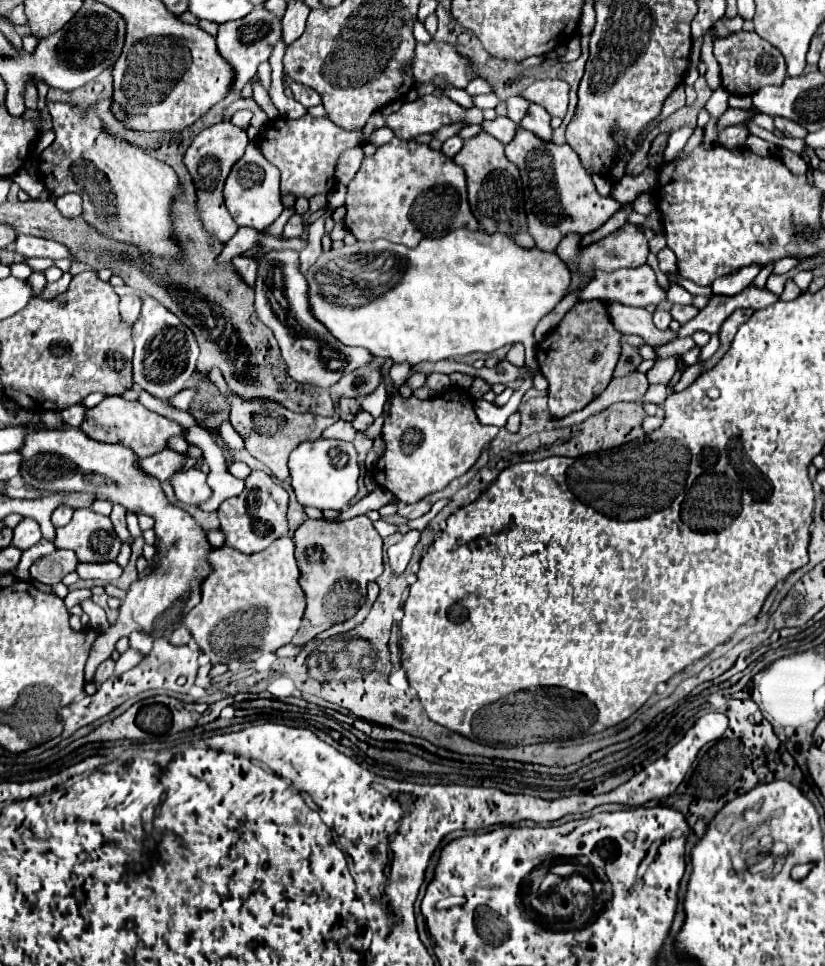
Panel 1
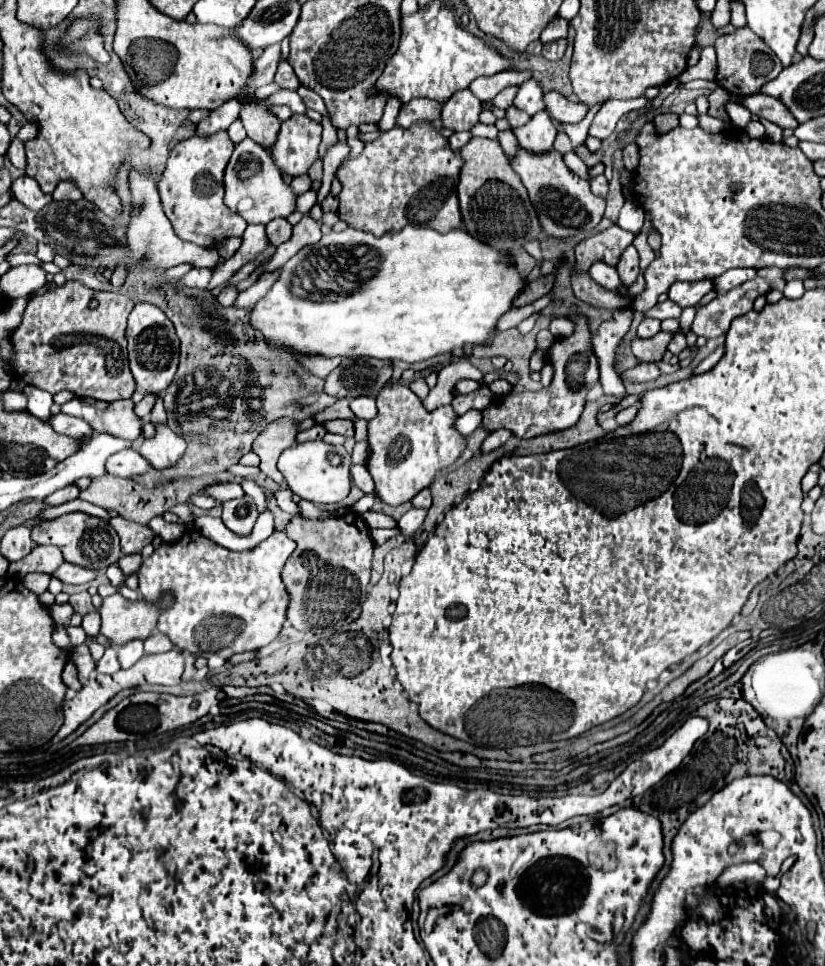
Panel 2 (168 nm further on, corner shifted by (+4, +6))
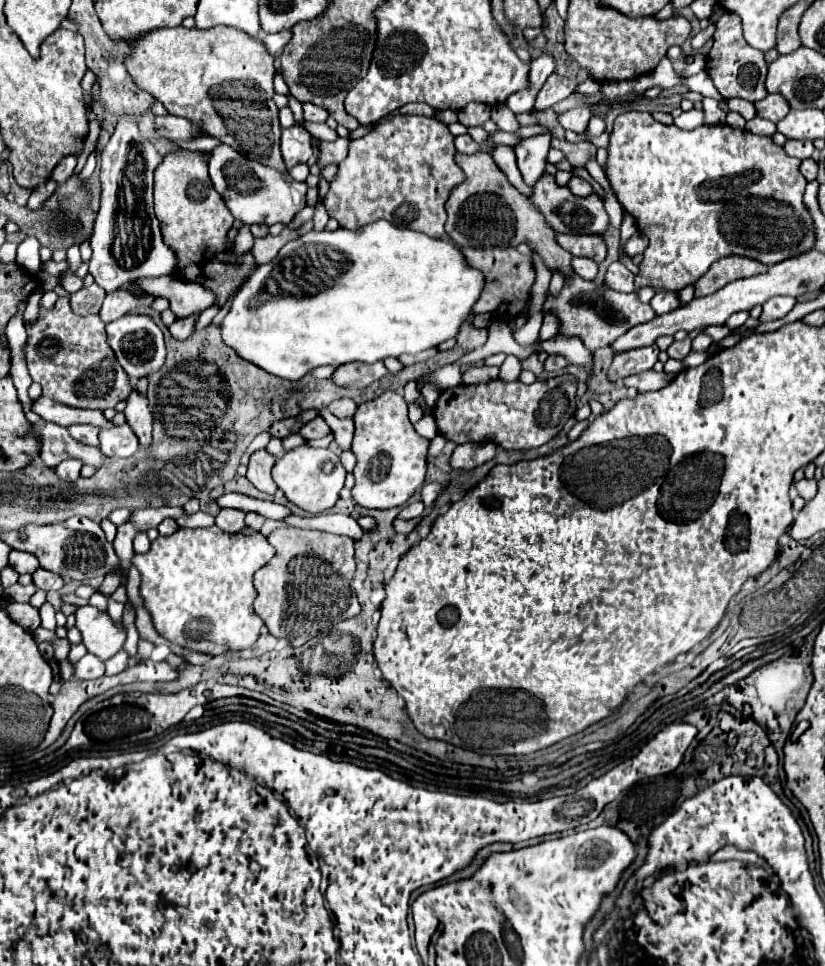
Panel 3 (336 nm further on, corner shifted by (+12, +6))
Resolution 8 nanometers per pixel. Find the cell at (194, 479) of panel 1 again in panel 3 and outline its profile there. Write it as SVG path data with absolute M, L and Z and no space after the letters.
M132 390L132 394L126 398L124 416L126 416L126 422L132 426L132 430L136 432L136 436L140 438L140 446L146 448L152 438L152 412L142 392Z

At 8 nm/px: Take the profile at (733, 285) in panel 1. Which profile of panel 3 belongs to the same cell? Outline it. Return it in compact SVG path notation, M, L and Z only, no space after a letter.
M658 292L658 294L650 300L650 306L652 306L652 310L656 312L656 316L662 316L662 314L666 314L666 312L676 310L676 308L680 306L680 302L678 302L676 292L674 292L674 294L664 294L664 292Z

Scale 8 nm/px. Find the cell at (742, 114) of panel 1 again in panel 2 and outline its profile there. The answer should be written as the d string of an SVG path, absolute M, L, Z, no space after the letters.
M752 94L752 96L742 98L740 104L744 104L752 112L752 116L766 118L766 120L778 124L780 128L796 130L796 126L798 126L796 118L788 112L788 108L784 104L780 104L778 98L772 98L766 94Z

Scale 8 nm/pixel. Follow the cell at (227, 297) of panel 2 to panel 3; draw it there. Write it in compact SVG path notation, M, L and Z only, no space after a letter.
M196 314L190 316L190 318L186 318L186 320L176 320L174 324L168 326L170 336L174 340L186 340L192 334L192 330L194 330L194 320L196 320Z

